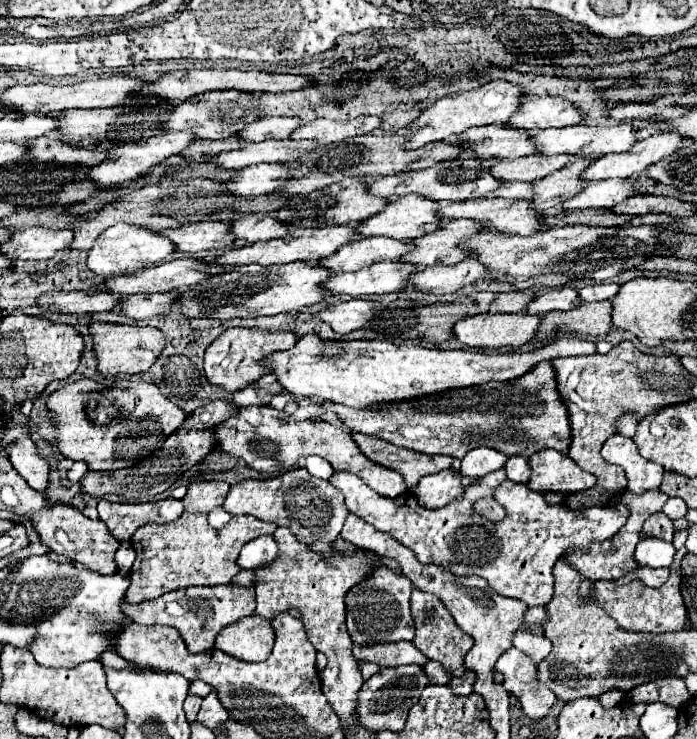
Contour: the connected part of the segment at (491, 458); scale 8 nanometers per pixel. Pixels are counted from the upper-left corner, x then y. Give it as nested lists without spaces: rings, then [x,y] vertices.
[[[482,447],[482,449],[474,449],[472,453],[468,453],[464,459],[462,459],[462,475],[468,475],[468,477],[484,477],[492,471],[498,471],[506,465],[510,457],[506,457],[504,453],[498,453],[494,449],[488,449],[488,447]]]

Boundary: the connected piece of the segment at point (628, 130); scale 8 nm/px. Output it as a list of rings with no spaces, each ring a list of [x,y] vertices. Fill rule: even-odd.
[[[630,123],[614,125],[614,127],[586,127],[586,125],[572,125],[564,129],[544,129],[544,131],[532,131],[532,143],[536,147],[536,153],[540,155],[578,155],[582,159],[596,159],[604,157],[608,153],[624,153],[628,151],[636,139],[634,139],[634,127]]]

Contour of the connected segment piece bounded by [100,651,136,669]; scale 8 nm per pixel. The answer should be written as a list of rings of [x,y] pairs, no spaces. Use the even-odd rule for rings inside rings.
[[[104,653],[102,655],[102,665],[104,667],[112,667],[112,669],[128,669],[128,667],[136,667],[134,663],[130,663],[130,661],[126,661],[126,659],[122,659],[120,655],[116,655],[116,653]]]

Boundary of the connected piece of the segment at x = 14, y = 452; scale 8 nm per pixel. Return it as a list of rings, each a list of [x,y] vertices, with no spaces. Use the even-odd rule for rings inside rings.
[[[22,433],[16,441],[12,441],[10,445],[10,463],[14,465],[14,469],[26,479],[26,483],[32,489],[44,491],[46,483],[48,483],[48,473],[50,473],[50,465],[34,453],[34,441],[30,439],[28,433]]]

